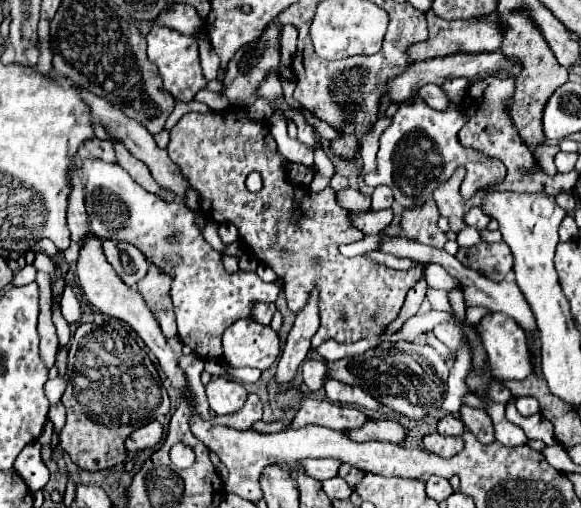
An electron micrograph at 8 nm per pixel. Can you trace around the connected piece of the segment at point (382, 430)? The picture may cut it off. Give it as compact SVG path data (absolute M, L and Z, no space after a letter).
M368 419L366 425L360 429L344 431L346 437L352 441L388 441L388 443L402 443L406 431L400 423L390 419Z

